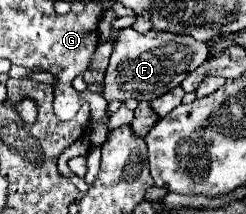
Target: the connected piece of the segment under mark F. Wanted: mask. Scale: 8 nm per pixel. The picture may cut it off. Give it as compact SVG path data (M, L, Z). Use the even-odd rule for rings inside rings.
M130 27L122 29L116 35L116 47L106 69L102 95L106 101L152 101L178 87L188 73L206 61L208 51L208 43L200 43L192 35L166 31L148 31L140 35Z

